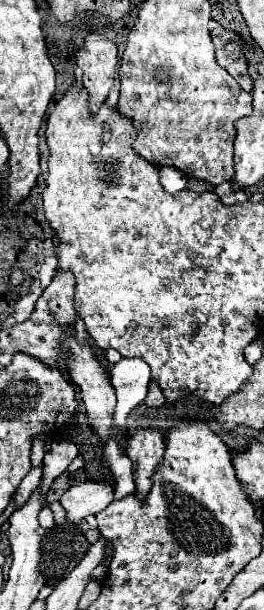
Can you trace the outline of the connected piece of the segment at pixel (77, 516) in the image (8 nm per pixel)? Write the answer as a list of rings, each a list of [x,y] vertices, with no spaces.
[[[85,480],[73,484],[63,496],[61,506],[67,510],[69,522],[81,522],[89,514],[105,510],[113,502],[113,486],[105,480]]]

